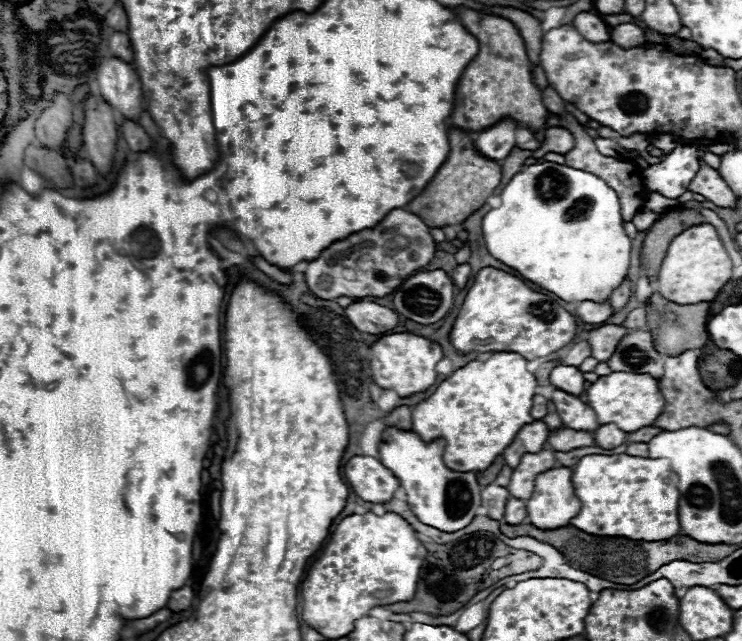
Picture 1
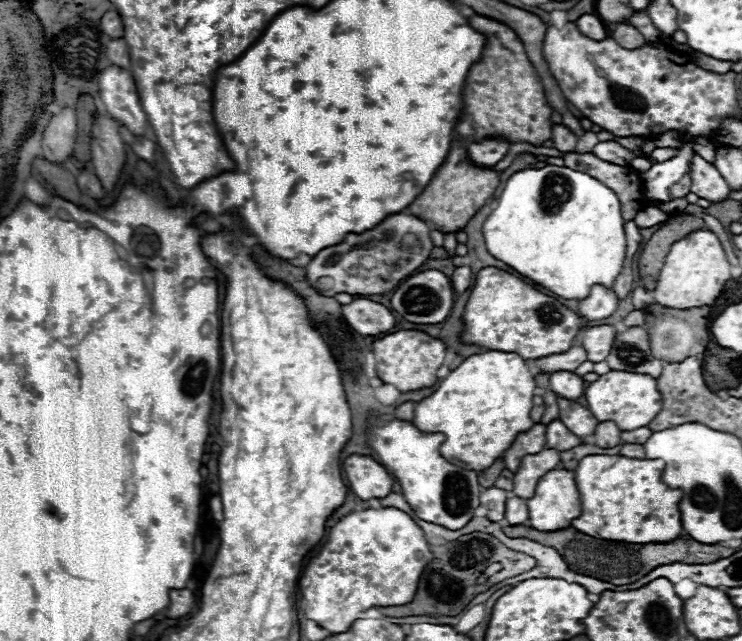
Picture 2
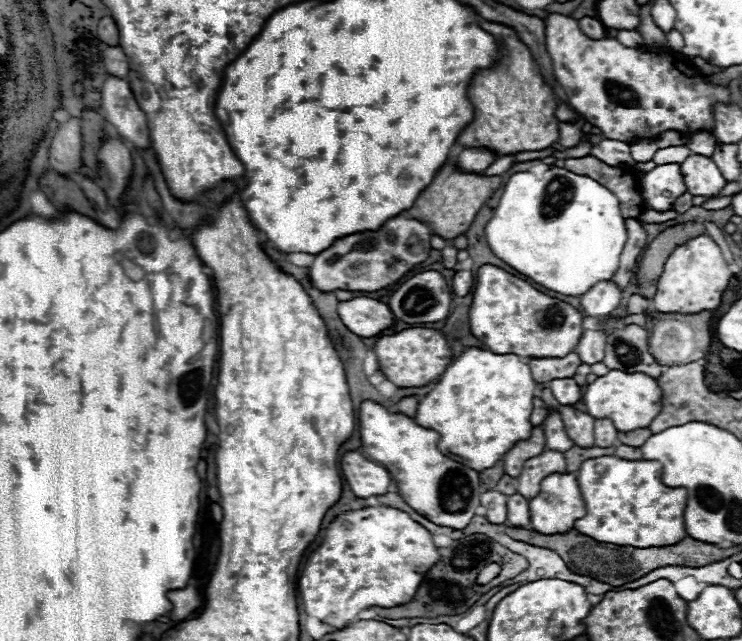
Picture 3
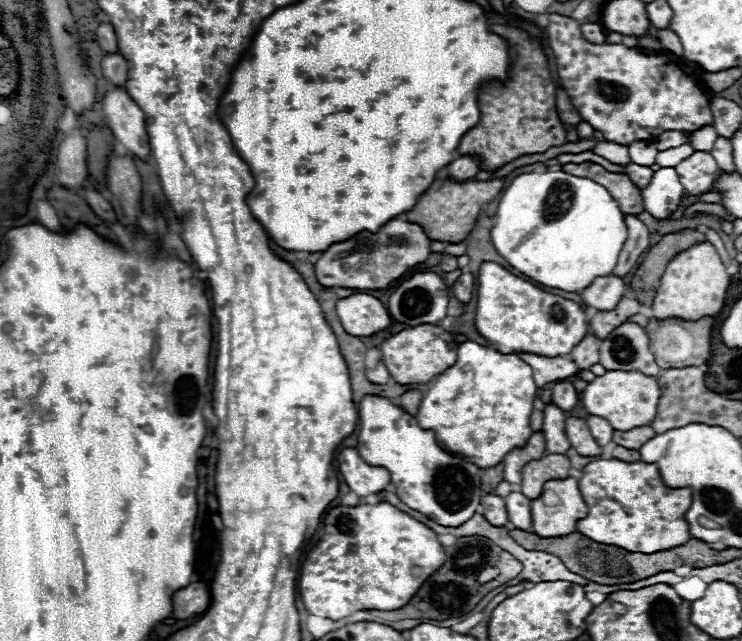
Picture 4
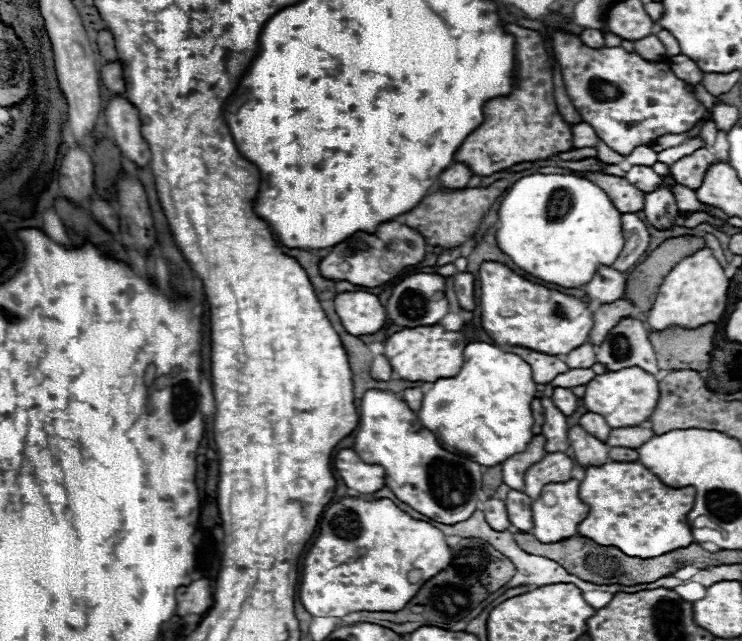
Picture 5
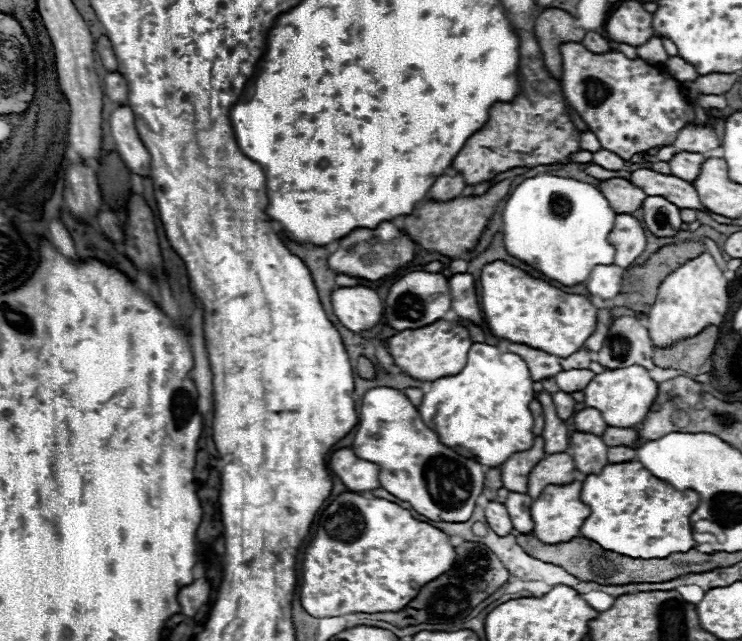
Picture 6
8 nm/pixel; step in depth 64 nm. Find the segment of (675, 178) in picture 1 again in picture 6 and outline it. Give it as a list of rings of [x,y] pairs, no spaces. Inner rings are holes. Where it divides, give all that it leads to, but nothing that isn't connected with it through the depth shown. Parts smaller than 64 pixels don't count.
[[[648,196],[642,204],[644,224],[656,236],[674,236],[680,230],[680,208],[664,196]]]

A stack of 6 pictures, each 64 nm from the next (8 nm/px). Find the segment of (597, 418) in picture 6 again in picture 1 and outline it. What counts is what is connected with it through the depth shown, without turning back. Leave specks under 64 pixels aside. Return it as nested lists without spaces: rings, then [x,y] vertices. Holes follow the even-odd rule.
[[[604,424],[596,430],[596,446],[612,450],[626,442],[626,432],[622,432],[616,424]]]

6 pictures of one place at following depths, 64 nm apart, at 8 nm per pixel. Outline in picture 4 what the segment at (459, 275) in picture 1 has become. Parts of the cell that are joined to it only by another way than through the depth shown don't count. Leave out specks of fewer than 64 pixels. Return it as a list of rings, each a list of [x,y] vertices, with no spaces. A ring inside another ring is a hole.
[[[470,272],[466,274],[460,274],[458,280],[454,282],[452,286],[452,292],[454,296],[460,300],[460,302],[468,302],[472,298],[472,292],[474,292],[474,276]]]

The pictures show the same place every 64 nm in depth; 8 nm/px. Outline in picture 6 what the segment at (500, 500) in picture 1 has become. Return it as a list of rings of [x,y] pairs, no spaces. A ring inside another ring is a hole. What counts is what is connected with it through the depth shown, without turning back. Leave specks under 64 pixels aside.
[[[488,502],[484,514],[486,514],[488,526],[490,526],[498,536],[510,534],[512,522],[510,522],[510,516],[508,516],[504,504],[500,504],[500,502]]]

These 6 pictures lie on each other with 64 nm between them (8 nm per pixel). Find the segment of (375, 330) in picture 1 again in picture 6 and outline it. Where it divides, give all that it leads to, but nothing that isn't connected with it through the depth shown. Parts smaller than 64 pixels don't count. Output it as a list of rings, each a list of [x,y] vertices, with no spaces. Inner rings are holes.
[[[366,286],[336,288],[332,292],[332,308],[338,320],[354,334],[374,328],[384,314],[378,294]]]

